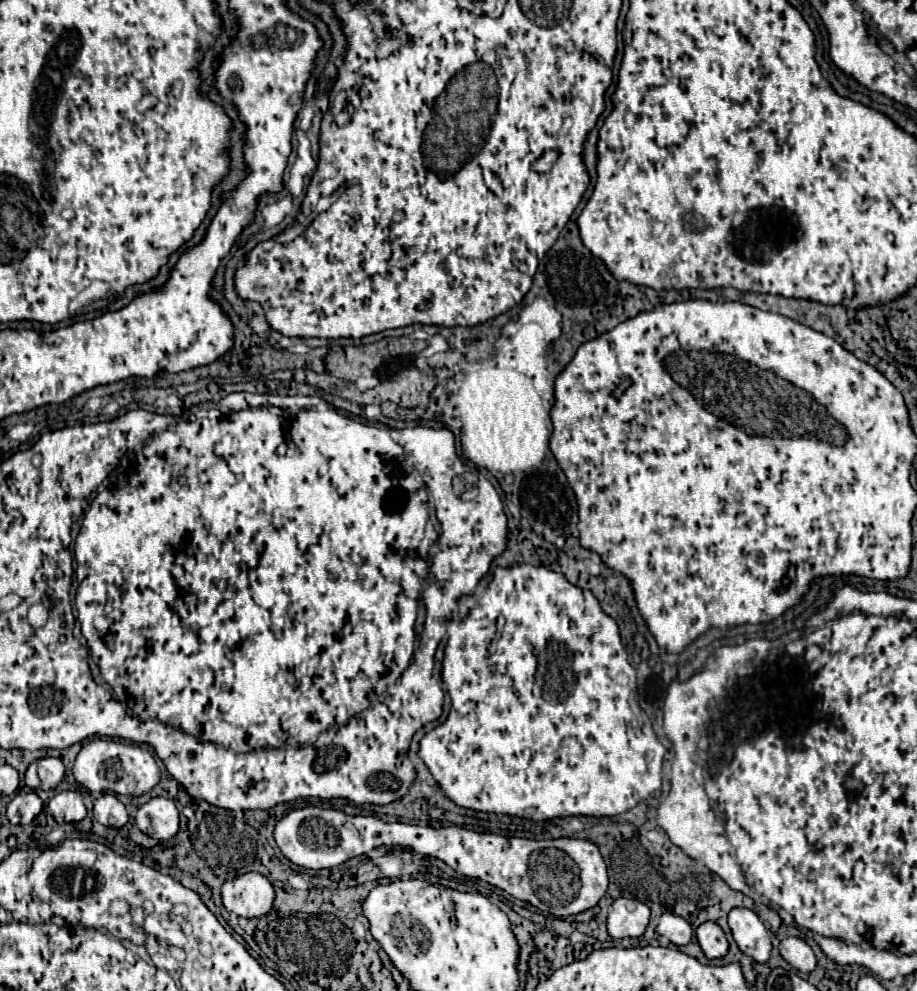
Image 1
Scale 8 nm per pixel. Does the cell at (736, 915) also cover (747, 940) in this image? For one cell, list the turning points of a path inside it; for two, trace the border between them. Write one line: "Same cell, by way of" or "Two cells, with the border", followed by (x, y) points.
Same cell, by way of (743, 928)

